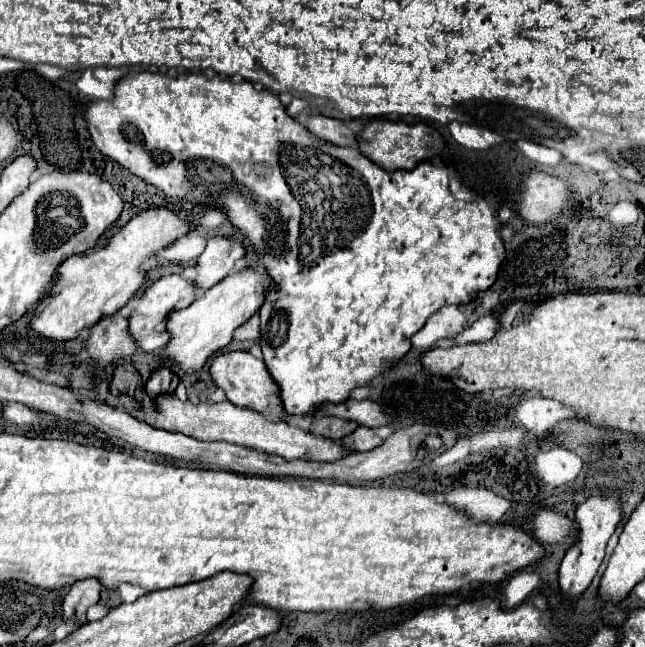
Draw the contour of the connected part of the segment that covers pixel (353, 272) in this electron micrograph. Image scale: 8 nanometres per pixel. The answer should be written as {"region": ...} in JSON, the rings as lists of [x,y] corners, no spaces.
{"region":[[[142,67],[141,71],[128,71],[116,85],[114,97],[108,101],[92,101],[86,105],[84,121],[86,129],[94,141],[94,145],[110,159],[118,161],[122,167],[130,169],[130,173],[138,175],[146,183],[152,183],[168,197],[186,199],[192,203],[212,205],[222,209],[230,221],[256,245],[260,253],[266,253],[266,269],[272,279],[280,285],[280,291],[270,293],[262,305],[260,313],[260,345],[264,363],[280,387],[280,401],[284,413],[288,417],[316,417],[324,403],[340,403],[350,397],[350,391],[356,387],[366,387],[374,377],[384,373],[384,361],[398,363],[412,347],[412,335],[418,333],[426,321],[446,305],[466,303],[476,297],[476,293],[486,291],[498,275],[500,263],[506,257],[504,243],[498,235],[498,210],[508,199],[510,191],[497,188],[497,191],[470,188],[460,181],[460,175],[455,169],[455,163],[450,160],[450,166],[436,165],[432,161],[420,163],[412,171],[386,171],[358,149],[332,145],[314,133],[310,133],[302,123],[290,117],[279,99],[280,93],[268,91],[262,83],[250,83],[242,75],[224,77],[212,69],[204,71],[188,71],[184,67]]]}

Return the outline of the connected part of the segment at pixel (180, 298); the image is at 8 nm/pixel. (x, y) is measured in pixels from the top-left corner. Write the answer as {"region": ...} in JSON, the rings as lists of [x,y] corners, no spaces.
{"region":[[[166,275],[166,277],[160,277],[154,285],[150,285],[146,289],[146,293],[142,295],[140,305],[130,313],[130,333],[134,335],[138,347],[150,353],[154,349],[160,349],[160,347],[168,345],[168,341],[172,337],[166,329],[170,313],[178,311],[178,309],[184,309],[192,301],[196,301],[196,291],[198,291],[196,283],[192,283],[190,279],[184,279],[182,275]]]}

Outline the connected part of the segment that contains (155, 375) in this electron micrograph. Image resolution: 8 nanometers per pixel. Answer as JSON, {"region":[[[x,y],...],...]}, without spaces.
{"region":[[[160,365],[158,369],[154,369],[150,373],[150,379],[146,383],[146,393],[154,399],[156,395],[160,393],[166,393],[166,391],[174,391],[178,385],[178,375],[172,371],[170,365]]]}

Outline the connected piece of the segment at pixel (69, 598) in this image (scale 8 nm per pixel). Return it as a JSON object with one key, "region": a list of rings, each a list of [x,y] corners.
{"region":[[[94,577],[76,581],[74,585],[70,585],[70,589],[64,597],[64,605],[62,605],[64,619],[76,617],[78,621],[84,621],[86,609],[100,599],[100,589],[102,589],[102,585]]]}

